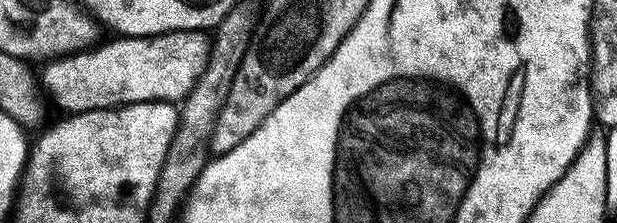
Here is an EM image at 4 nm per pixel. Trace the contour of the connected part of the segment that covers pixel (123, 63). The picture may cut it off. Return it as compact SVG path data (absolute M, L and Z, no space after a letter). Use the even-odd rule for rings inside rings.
M201 30L115 37L112 43L100 42L90 49L51 59L44 66L43 87L63 113L100 111L124 103L182 101L207 67L207 35Z

